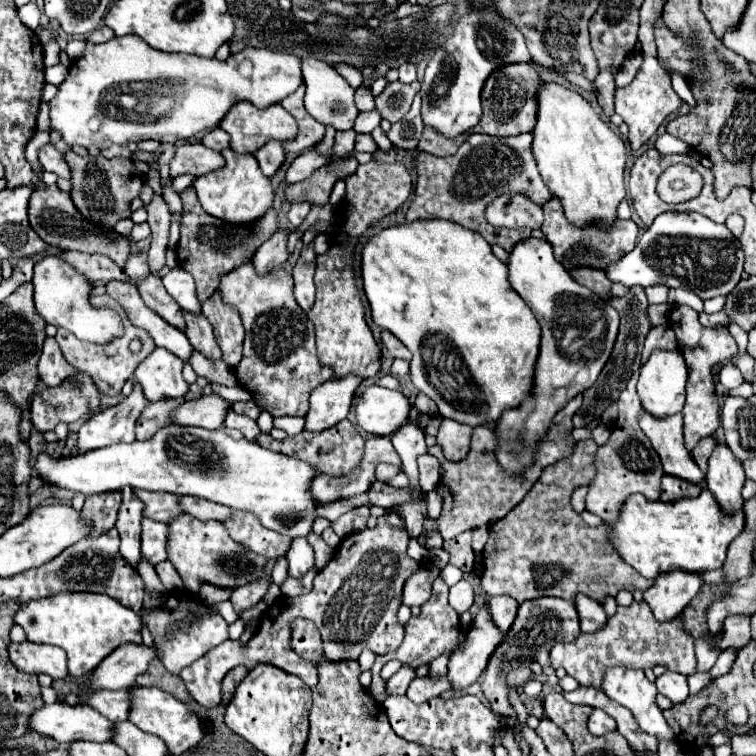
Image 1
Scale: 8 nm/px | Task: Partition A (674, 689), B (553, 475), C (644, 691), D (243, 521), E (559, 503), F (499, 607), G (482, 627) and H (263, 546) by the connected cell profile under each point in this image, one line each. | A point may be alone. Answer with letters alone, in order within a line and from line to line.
A
B E
C
D H
F
G

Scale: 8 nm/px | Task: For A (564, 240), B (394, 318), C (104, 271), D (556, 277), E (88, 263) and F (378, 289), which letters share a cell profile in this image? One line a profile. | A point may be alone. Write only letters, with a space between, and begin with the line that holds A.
A
B F
C E
D

